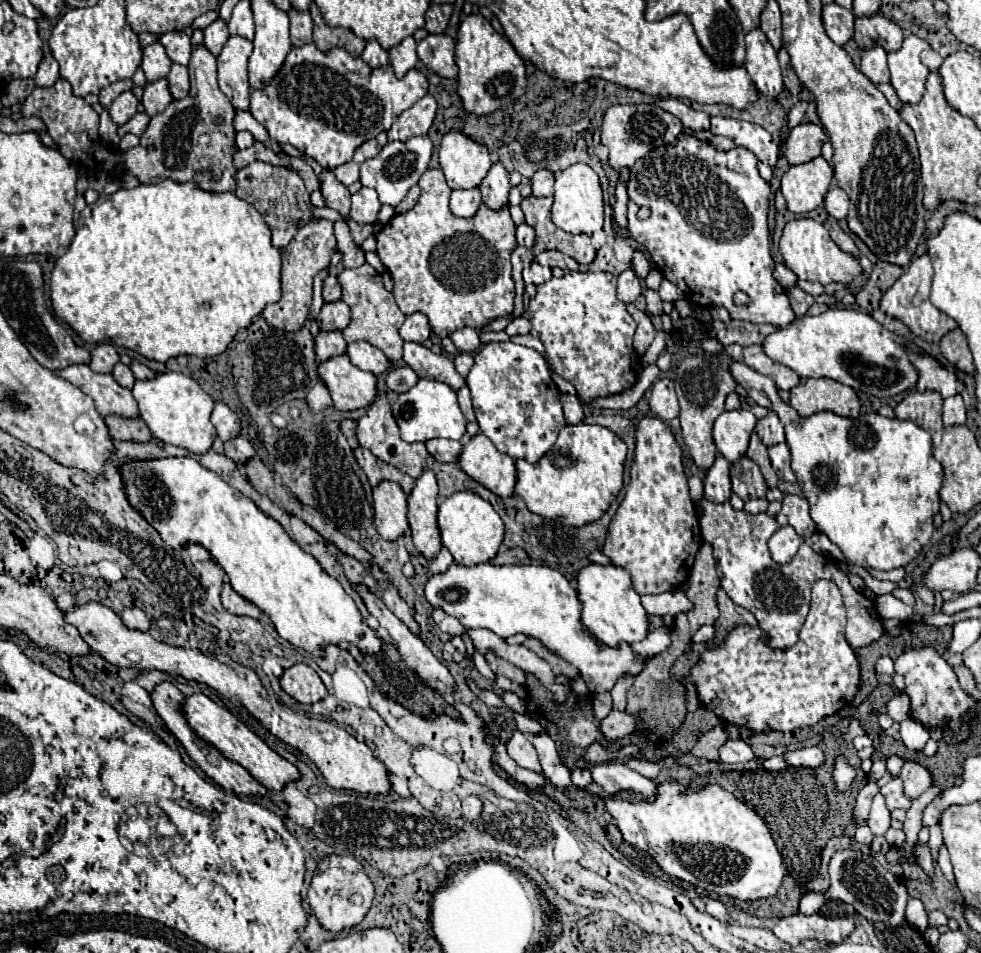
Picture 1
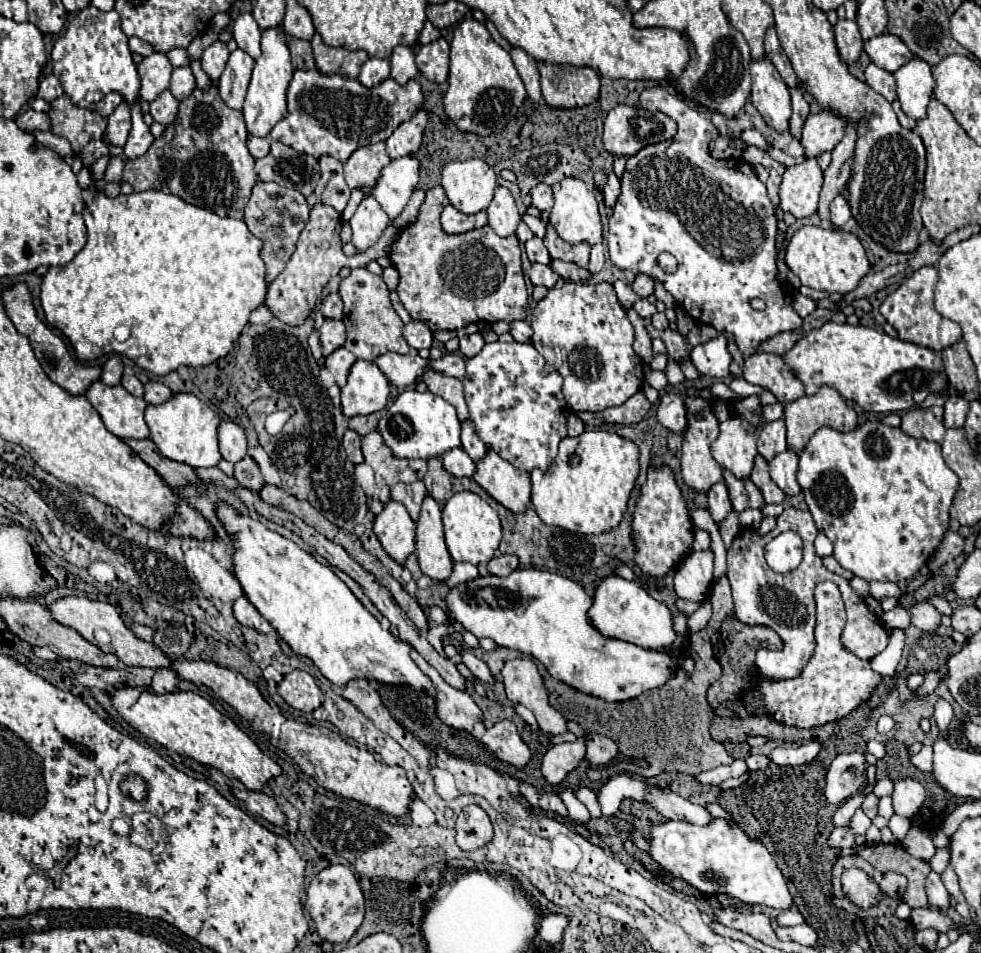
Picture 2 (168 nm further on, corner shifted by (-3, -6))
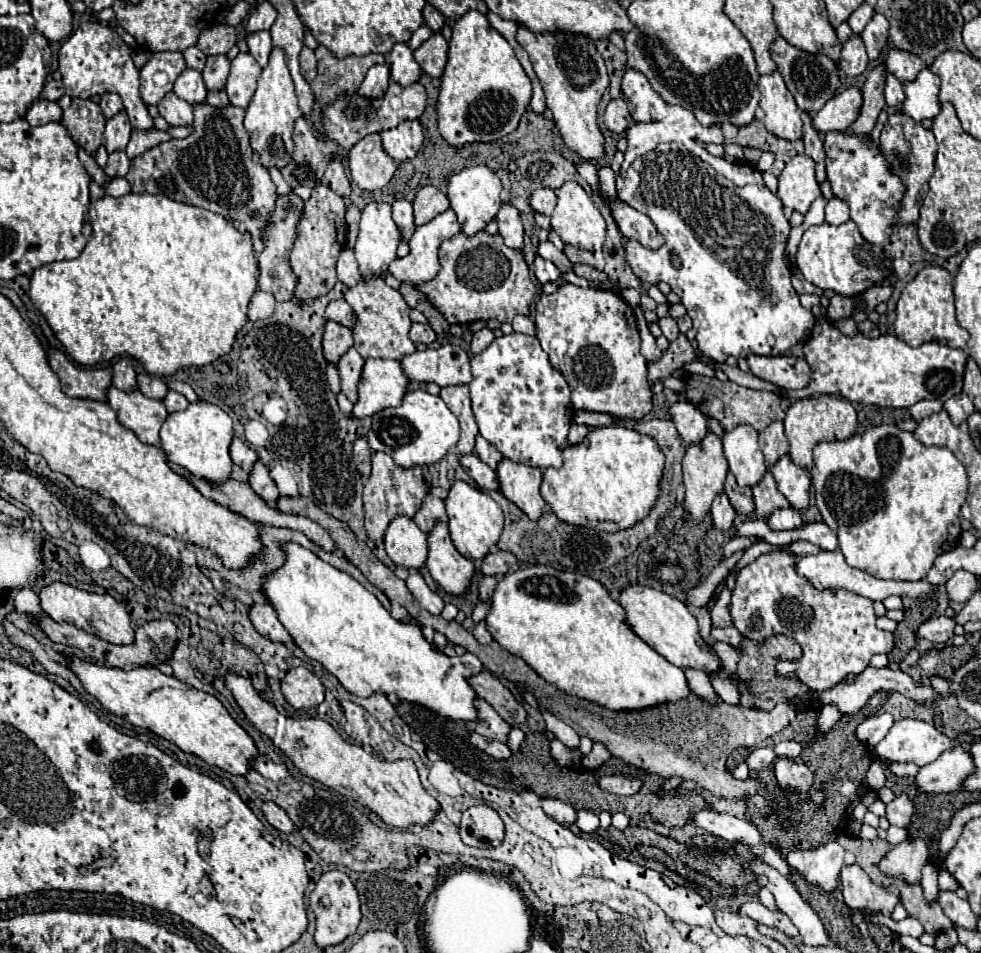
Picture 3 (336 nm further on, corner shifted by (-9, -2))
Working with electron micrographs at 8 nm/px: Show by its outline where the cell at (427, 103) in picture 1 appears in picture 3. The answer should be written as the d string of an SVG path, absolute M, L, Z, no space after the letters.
M406 120L398 124L396 128L382 130L380 138L382 138L382 148L386 150L386 154L394 158L394 162L404 162L408 158L414 158L414 154L420 150L424 132L418 120L412 120L412 122Z

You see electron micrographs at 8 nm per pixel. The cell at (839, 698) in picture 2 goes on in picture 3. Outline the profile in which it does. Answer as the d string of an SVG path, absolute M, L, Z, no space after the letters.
M886 666L886 668L866 668L864 672L860 672L860 674L856 676L854 684L844 684L844 682L840 682L840 684L836 684L834 688L830 688L830 690L826 690L826 692L818 692L818 696L820 696L822 706L826 706L826 704L838 704L838 708L840 708L842 714L856 714L856 712L870 700L870 696L876 694L878 690L900 692L900 694L904 694L906 698L912 698L914 702L924 704L924 706L928 706L928 708L932 708L934 702L938 700L938 692L936 692L930 684L918 684L912 676L908 676L908 674L902 672L900 668L890 668L890 666Z

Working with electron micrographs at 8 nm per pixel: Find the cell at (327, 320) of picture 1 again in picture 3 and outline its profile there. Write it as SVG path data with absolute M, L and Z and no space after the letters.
M332 320L326 322L326 330L324 330L324 340L322 340L322 350L324 350L324 358L326 362L336 364L342 354L346 354L346 350L350 350L354 344L352 340L352 330L346 326L340 326Z

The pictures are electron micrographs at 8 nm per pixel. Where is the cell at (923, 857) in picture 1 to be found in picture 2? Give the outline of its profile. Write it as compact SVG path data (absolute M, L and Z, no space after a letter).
M934 870L928 874L926 878L926 894L928 894L928 902L932 906L938 906L938 908L946 908L950 904L950 896L942 884L942 878L940 874L936 874Z

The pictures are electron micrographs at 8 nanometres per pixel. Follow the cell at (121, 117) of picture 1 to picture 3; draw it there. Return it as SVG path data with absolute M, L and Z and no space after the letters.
M118 112L114 118L110 118L106 122L106 130L104 130L104 148L108 152L118 152L118 150L124 150L128 140L130 140L130 134L132 134L132 126L128 122L128 116L126 112Z

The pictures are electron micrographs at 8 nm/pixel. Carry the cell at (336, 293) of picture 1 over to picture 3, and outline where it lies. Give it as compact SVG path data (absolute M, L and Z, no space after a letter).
M342 298L342 300L334 300L328 304L326 308L326 318L332 320L332 322L338 322L346 328L354 328L354 322L356 322L356 314L354 310L348 306L348 302Z

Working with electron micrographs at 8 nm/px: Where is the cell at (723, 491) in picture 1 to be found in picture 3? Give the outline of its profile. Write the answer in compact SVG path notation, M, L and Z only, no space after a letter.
M724 492L714 498L714 504L712 504L710 514L712 514L712 522L714 522L716 528L720 528L720 530L730 530L732 528L732 522L734 522L736 512L730 506L730 500L728 500L728 496Z

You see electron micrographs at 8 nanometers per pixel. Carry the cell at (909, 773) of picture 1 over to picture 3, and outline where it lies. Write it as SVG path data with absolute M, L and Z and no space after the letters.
M900 794L896 796L894 802L886 804L886 818L892 826L898 826L898 828L910 826L912 812L914 812L914 802L906 794Z

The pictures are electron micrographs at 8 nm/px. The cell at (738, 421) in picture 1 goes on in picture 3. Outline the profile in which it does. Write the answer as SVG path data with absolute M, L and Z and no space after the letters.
M738 426L726 432L722 442L724 456L736 482L740 486L756 486L766 474L764 454L758 450L758 432L752 426Z

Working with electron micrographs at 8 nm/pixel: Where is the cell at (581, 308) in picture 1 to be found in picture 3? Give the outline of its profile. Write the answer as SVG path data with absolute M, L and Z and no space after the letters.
M562 284L554 294L542 294L536 302L536 338L540 342L540 346L548 352L550 356L550 362L556 370L562 372L562 376L566 378L568 386L570 386L570 392L572 392L572 406L576 410L590 410L590 412L604 412L604 414L610 414L614 420L642 420L650 410L652 410L652 390L648 386L648 378L646 378L646 360L644 356L640 354L640 334L638 334L638 328L636 328L636 316L634 316L634 310L624 304L624 300L612 292L612 290L592 290L592 288L580 288L580 286L574 286L574 284Z

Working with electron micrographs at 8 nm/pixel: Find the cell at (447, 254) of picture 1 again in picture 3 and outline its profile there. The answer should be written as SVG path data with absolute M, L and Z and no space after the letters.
M478 232L468 238L464 234L452 236L440 246L442 270L430 282L416 286L422 290L432 306L450 324L470 324L476 320L496 318L500 322L512 322L516 314L528 314L536 296L536 286L530 280L528 266L520 250L512 250L502 242L502 236L490 236Z

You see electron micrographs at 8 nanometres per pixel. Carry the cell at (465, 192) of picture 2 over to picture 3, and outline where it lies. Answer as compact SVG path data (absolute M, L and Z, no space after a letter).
M472 166L472 168L466 168L466 170L450 176L448 200L450 200L450 208L456 212L462 234L474 236L474 234L482 232L486 228L486 224L496 218L496 214L502 206L500 192L502 192L502 184L488 166Z

